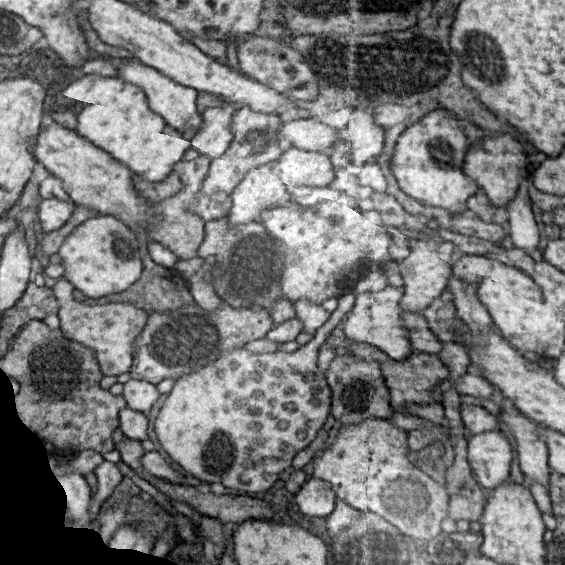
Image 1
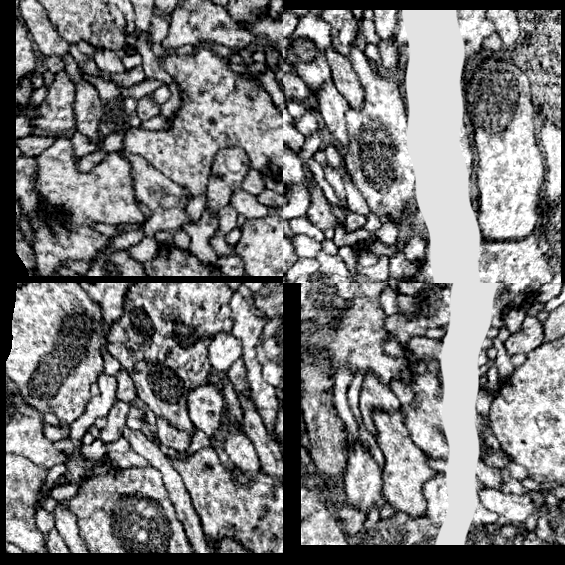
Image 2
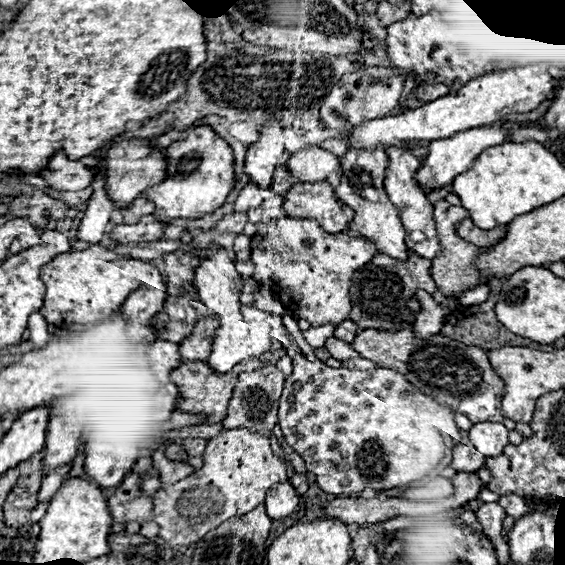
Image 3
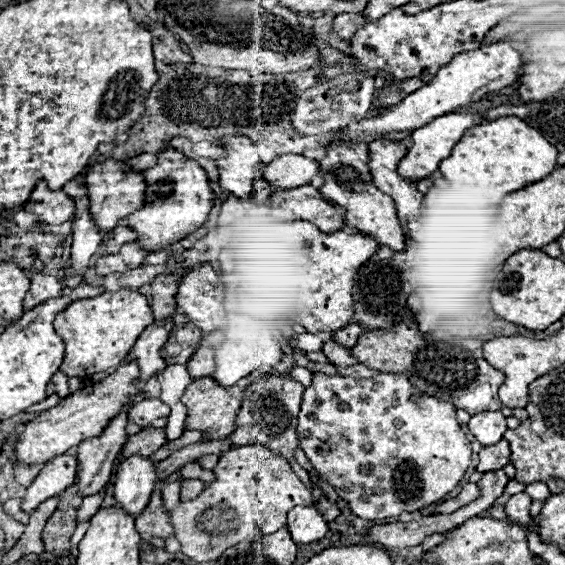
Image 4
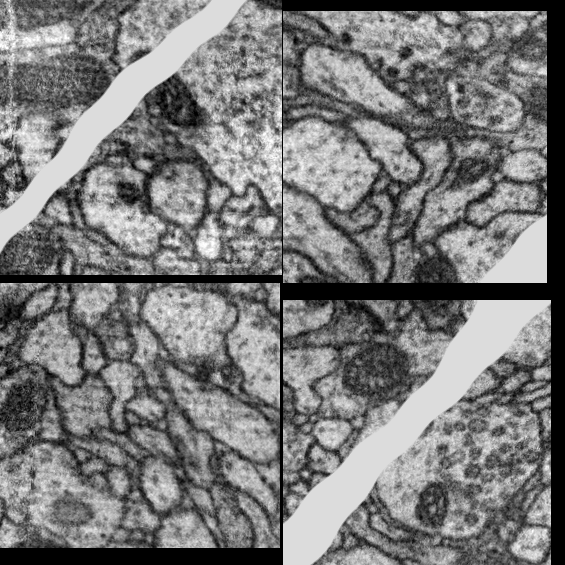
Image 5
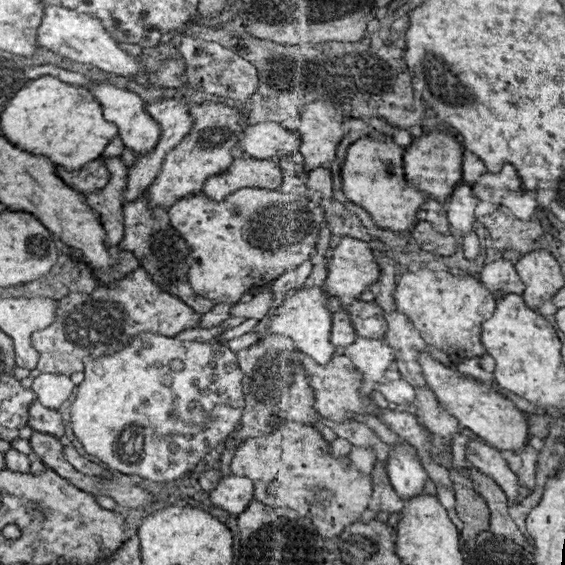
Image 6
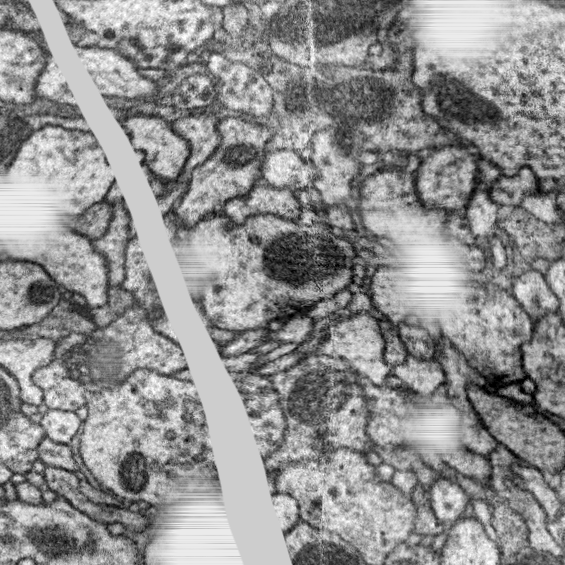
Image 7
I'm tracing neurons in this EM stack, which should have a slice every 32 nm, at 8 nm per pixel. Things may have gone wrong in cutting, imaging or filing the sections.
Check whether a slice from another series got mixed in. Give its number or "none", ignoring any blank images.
2

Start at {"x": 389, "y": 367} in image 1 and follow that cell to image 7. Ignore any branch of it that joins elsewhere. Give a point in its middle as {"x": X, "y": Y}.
{"x": 394, "y": 420}

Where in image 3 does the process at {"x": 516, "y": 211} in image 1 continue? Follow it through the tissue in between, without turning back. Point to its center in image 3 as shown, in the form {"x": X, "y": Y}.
{"x": 91, "y": 228}

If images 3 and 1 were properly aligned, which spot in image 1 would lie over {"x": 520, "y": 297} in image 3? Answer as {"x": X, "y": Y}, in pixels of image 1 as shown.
{"x": 117, "y": 251}

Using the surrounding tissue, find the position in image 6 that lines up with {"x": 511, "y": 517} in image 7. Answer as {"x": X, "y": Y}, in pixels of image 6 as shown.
{"x": 472, "y": 499}

